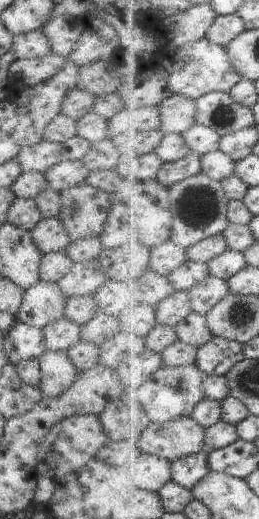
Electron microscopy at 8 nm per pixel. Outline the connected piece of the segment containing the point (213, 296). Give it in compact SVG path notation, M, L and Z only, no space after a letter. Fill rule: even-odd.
M210 276L207 281L198 285L191 295L195 312L208 316L232 295L231 281Z

